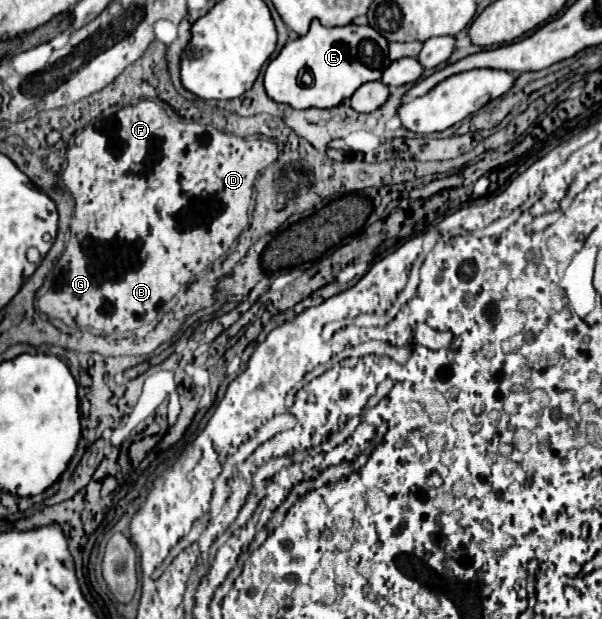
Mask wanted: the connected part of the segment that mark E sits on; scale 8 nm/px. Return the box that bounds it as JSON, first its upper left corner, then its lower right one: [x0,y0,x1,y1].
[264,20,386,108]

